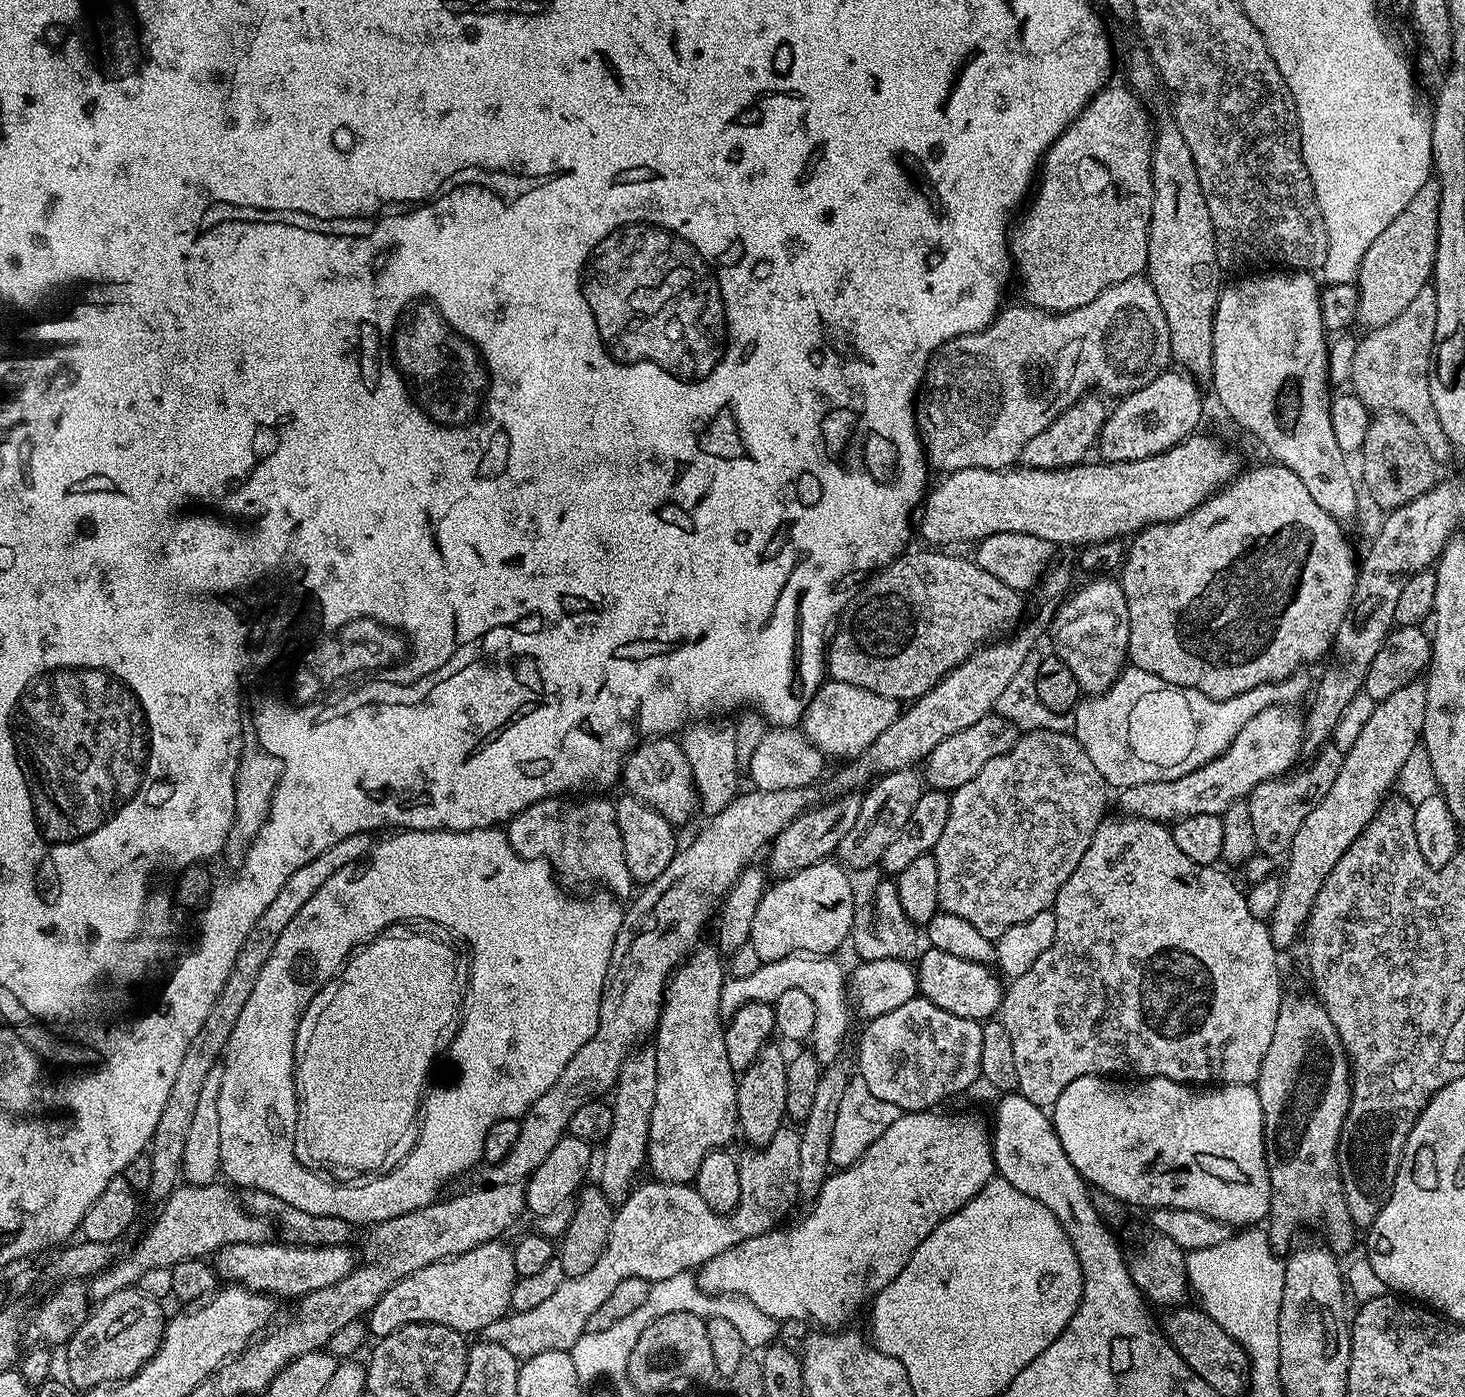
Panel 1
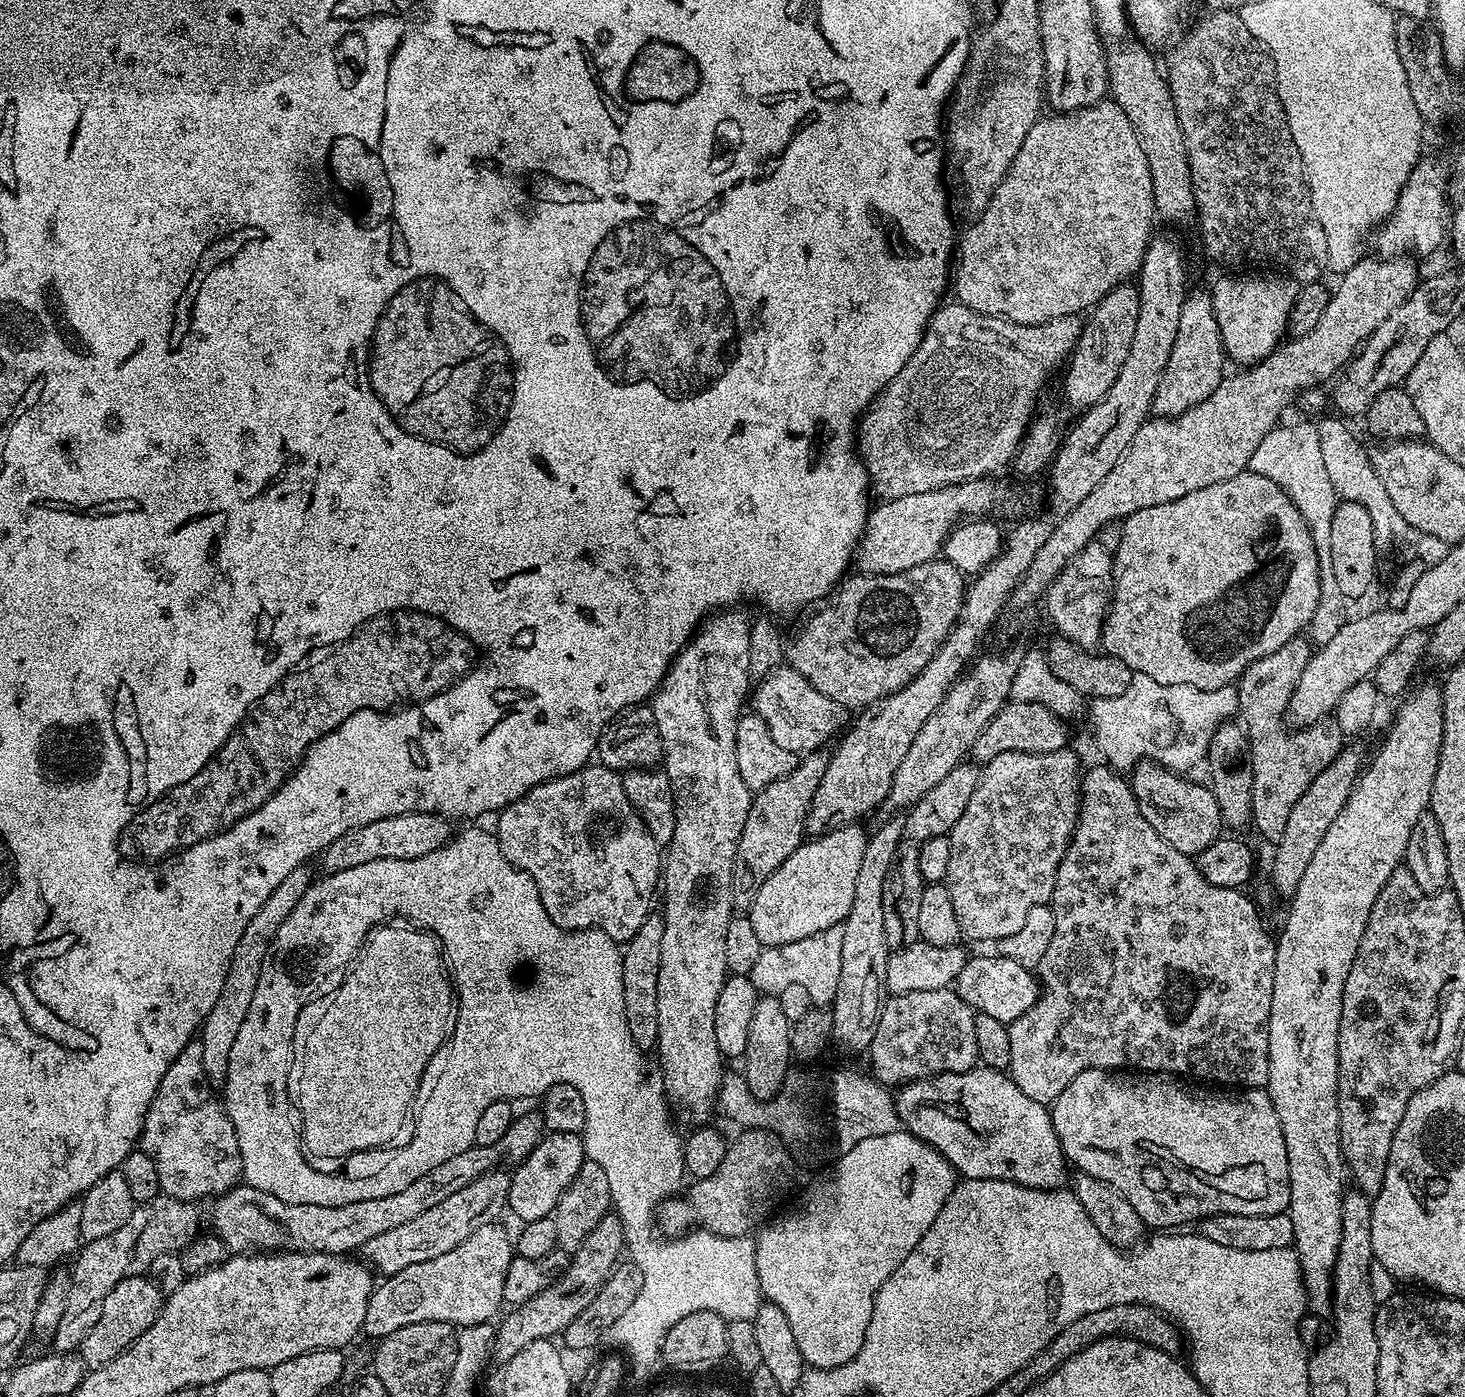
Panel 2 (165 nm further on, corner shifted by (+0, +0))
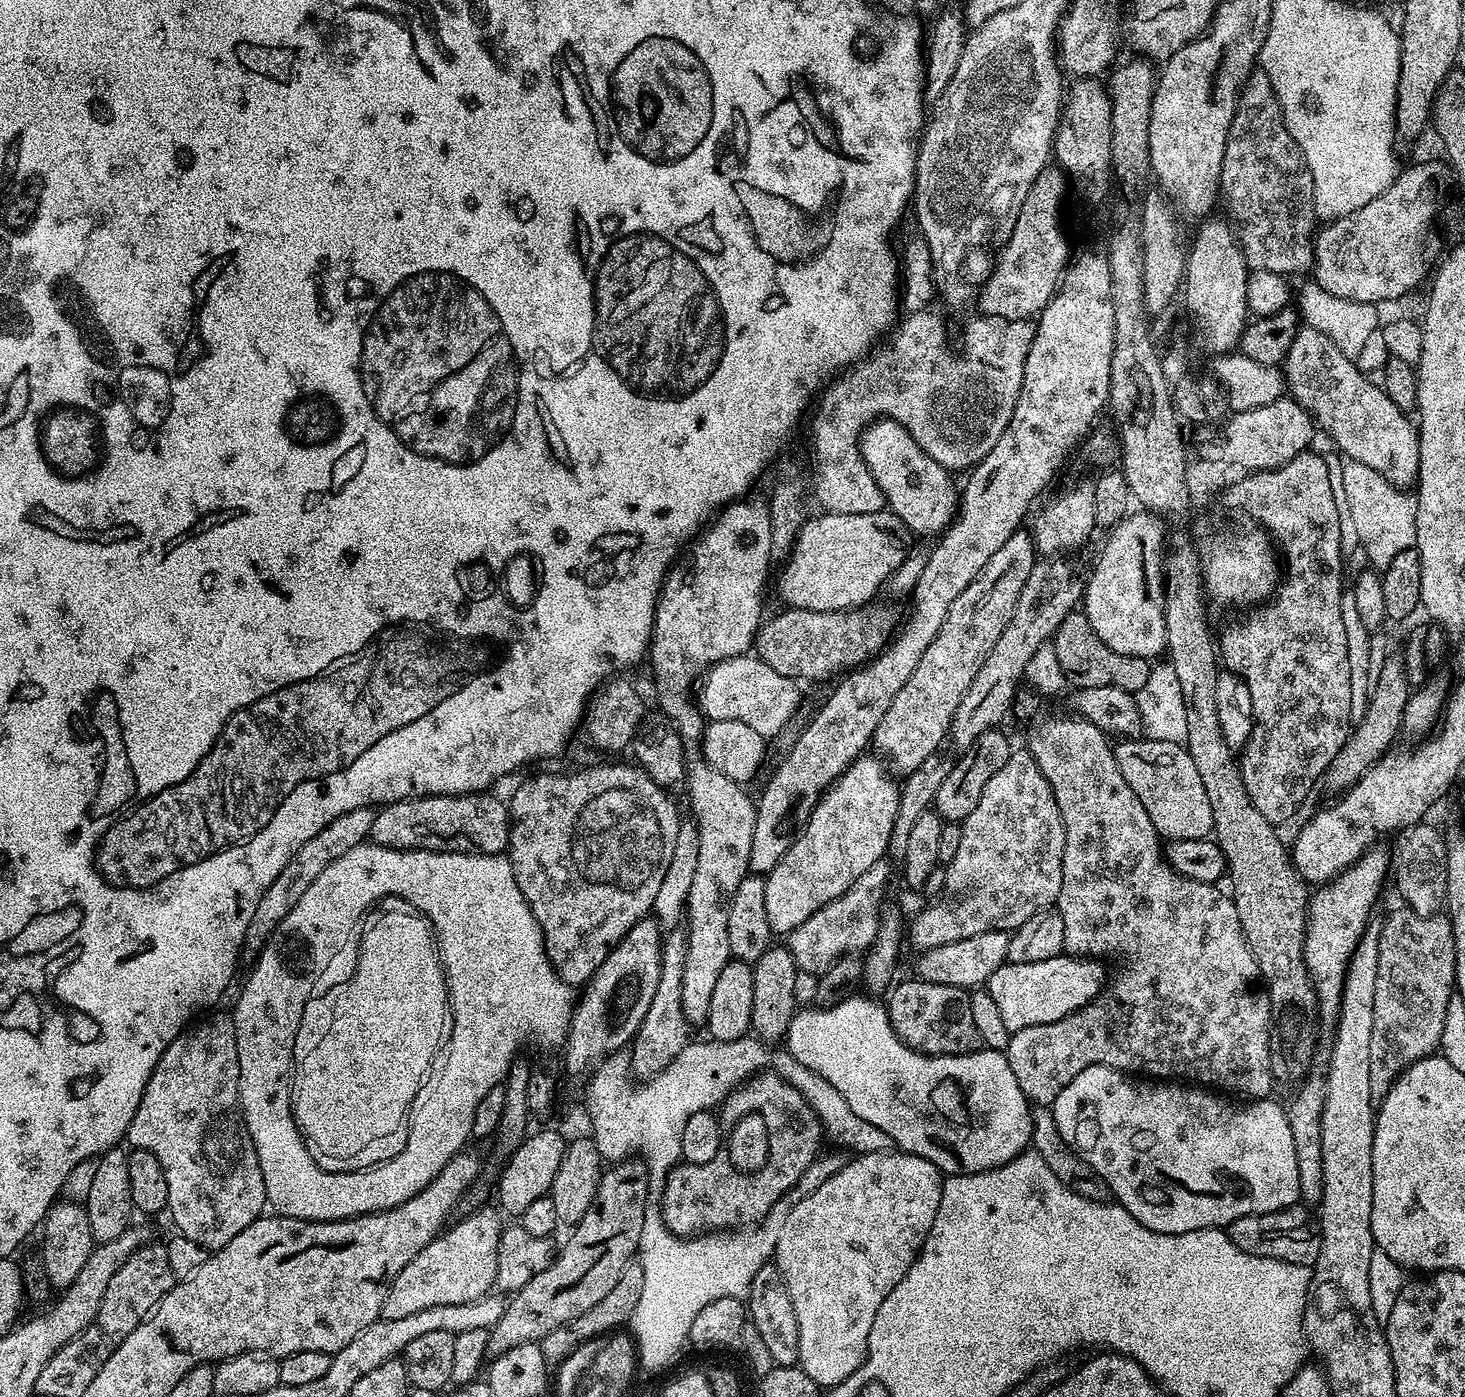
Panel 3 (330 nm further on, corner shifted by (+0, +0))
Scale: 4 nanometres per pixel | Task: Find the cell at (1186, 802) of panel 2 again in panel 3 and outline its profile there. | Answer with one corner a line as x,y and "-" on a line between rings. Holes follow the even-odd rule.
1124,738
1115,745
1114,751
1118,770
1122,770
1122,778
1126,778
1130,790
1134,790
1134,794
1138,794
1138,802
1142,802
1146,814
1150,814
1150,822
1154,822
1154,830
1161,838
1165,841
1181,840
1182,838
1207,840
1213,835
1214,814
1210,810
1210,798
1206,798
1206,789
1202,786
1198,766
1194,766
1194,758
1190,758
1184,744
1147,738

